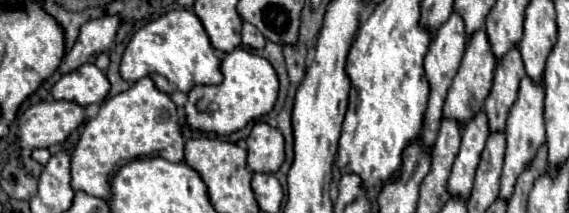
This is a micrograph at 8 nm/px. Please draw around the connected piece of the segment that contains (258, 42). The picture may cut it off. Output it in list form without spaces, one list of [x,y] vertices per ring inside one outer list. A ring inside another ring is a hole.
[[[244,22],[244,26],[242,26],[242,46],[260,50],[260,48],[264,48],[264,44],[266,44],[266,38],[262,36],[262,32],[256,26]]]

